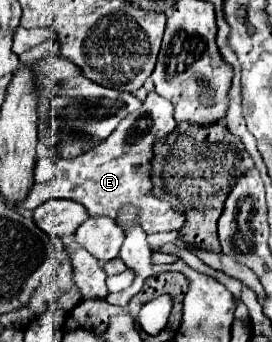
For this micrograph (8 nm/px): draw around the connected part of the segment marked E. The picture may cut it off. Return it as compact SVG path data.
M154 91L148 93L146 101L142 103L142 107L134 113L130 113L128 117L122 119L122 123L112 131L112 135L108 139L104 139L102 143L98 143L96 147L92 147L88 153L80 155L80 157L74 157L74 159L64 159L60 157L56 161L56 175L52 181L48 183L42 183L42 185L34 185L26 197L26 201L18 207L18 211L34 211L38 205L42 205L44 201L50 201L50 199L70 199L70 201L78 201L80 205L86 207L86 211L92 215L92 217L110 217L112 221L116 221L118 225L122 225L118 221L118 213L124 205L134 205L138 209L138 223L140 227L150 235L150 233L160 233L160 231L178 231L186 217L182 213L176 213L168 201L164 199L158 199L154 195L154 185L152 185L152 157L154 157L154 145L158 139L170 135L176 127L174 123L174 117L172 117L174 109L172 109L172 103L162 99L160 95L154 95Z

